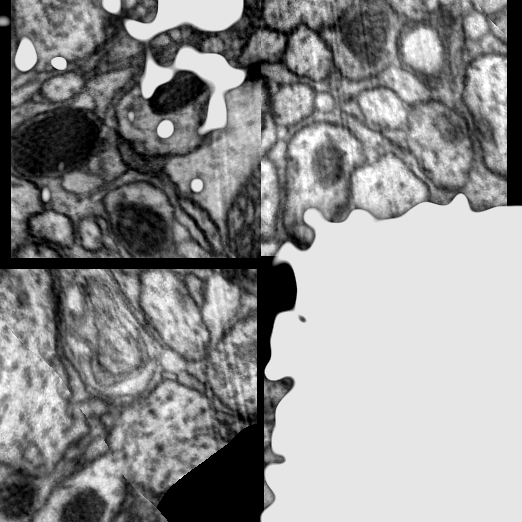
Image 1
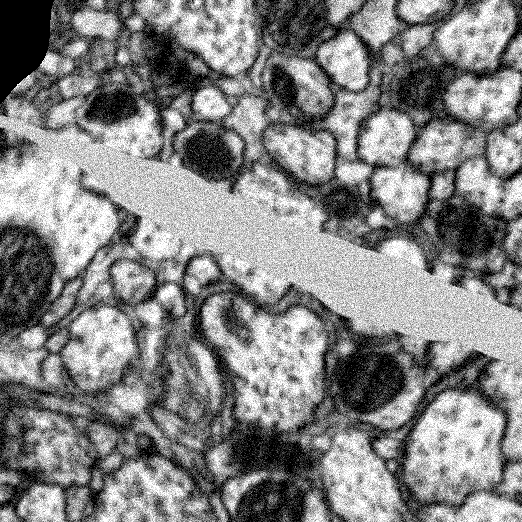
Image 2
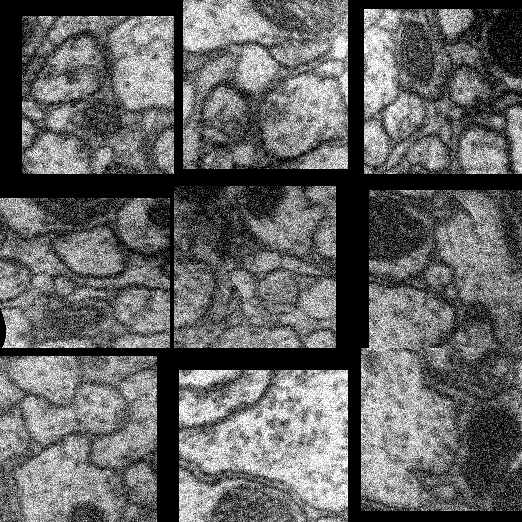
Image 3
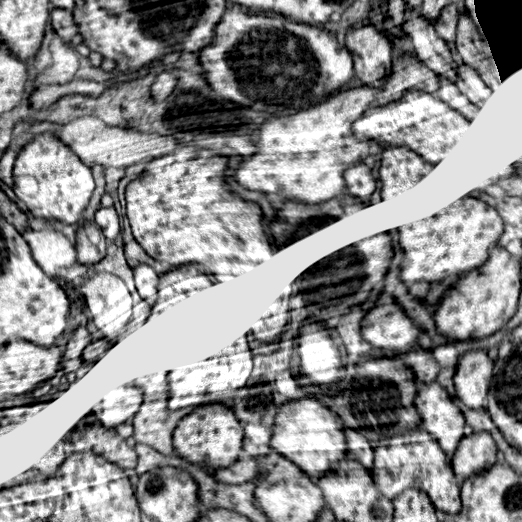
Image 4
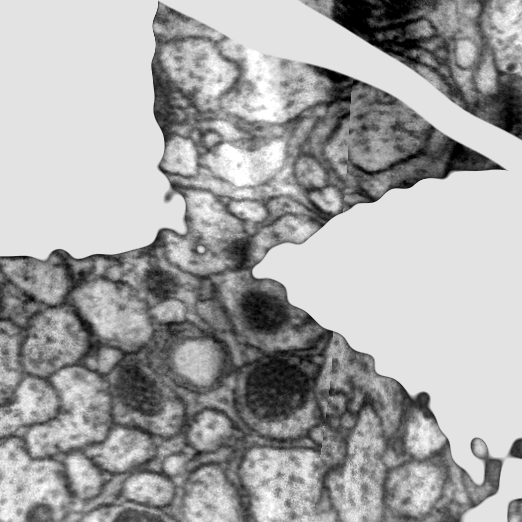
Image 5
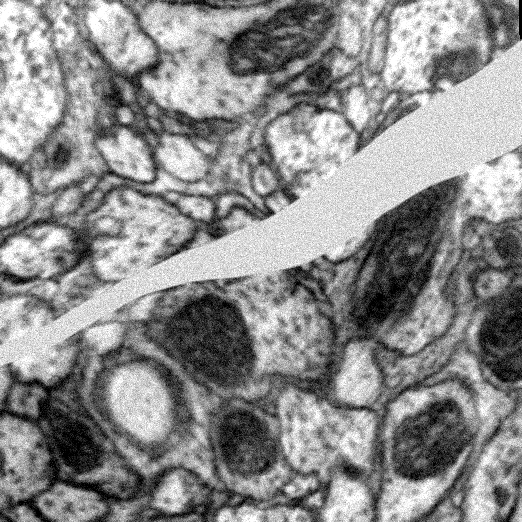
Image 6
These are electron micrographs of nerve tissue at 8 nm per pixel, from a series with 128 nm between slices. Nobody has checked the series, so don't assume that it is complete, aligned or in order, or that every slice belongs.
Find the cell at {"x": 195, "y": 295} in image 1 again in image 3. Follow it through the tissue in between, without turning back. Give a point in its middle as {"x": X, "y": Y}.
{"x": 330, "y": 68}

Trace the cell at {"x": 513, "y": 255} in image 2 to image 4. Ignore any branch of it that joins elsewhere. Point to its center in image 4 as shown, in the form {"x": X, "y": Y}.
{"x": 437, "y": 412}

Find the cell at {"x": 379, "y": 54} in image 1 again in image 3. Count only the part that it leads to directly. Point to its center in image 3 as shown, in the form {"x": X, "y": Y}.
{"x": 419, "y": 62}

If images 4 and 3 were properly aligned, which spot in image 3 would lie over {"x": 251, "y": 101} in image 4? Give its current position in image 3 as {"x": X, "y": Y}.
{"x": 502, "y": 484}

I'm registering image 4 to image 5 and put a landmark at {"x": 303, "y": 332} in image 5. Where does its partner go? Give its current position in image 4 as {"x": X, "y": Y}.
{"x": 239, "y": 225}

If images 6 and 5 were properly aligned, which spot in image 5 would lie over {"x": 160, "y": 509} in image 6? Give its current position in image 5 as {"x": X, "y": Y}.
{"x": 188, "y": 444}

